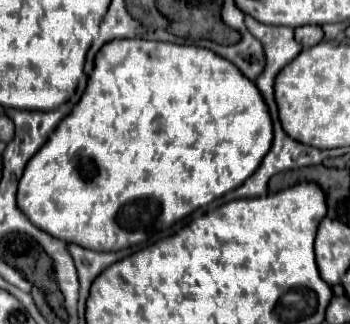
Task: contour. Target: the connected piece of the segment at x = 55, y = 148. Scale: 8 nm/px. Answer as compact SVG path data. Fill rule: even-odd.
M111 40L107 42L95 56L95 68L89 76L87 88L81 100L73 106L71 114L67 114L57 130L51 132L47 142L37 150L35 158L31 158L23 170L17 188L17 204L19 210L29 218L33 226L45 230L47 234L61 238L65 242L73 242L77 246L97 250L97 252L115 252L139 244L139 238L133 238L135 232L159 232L169 228L173 222L185 218L193 210L209 204L211 200L223 196L229 190L239 188L259 166L263 154L267 154L267 146L271 146L273 126L269 118L269 110L257 90L257 86L239 74L239 68L231 62L219 58L215 52L195 46L179 46L167 42L151 42L151 40Z

